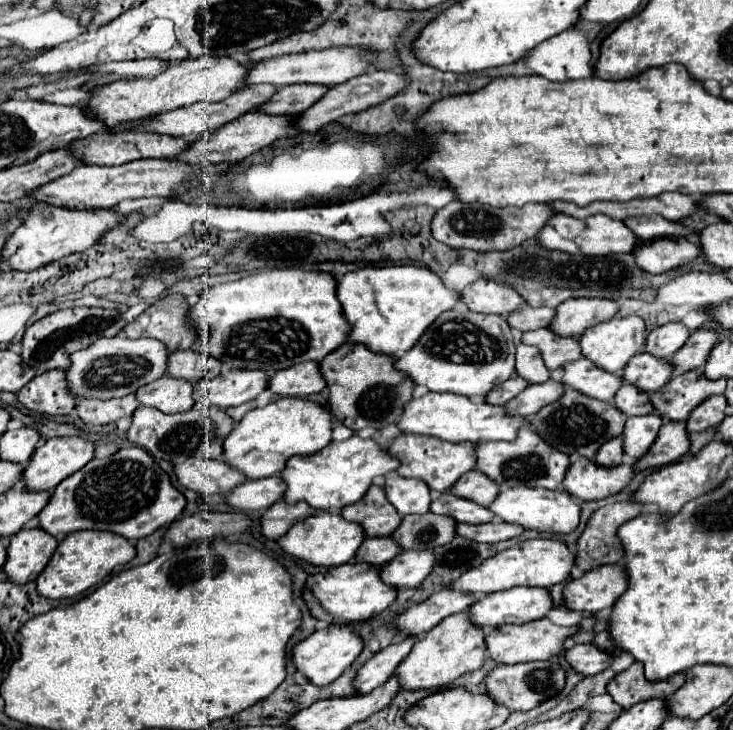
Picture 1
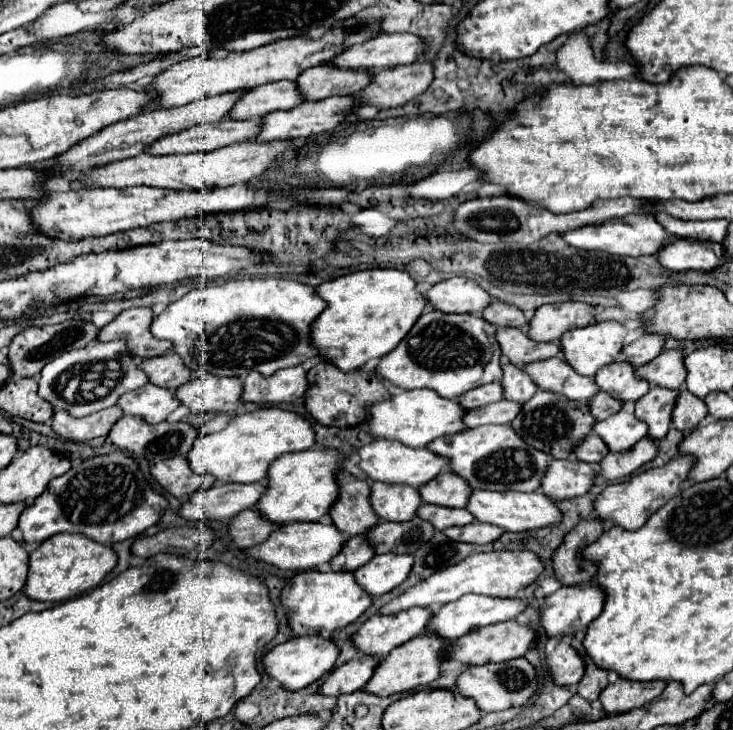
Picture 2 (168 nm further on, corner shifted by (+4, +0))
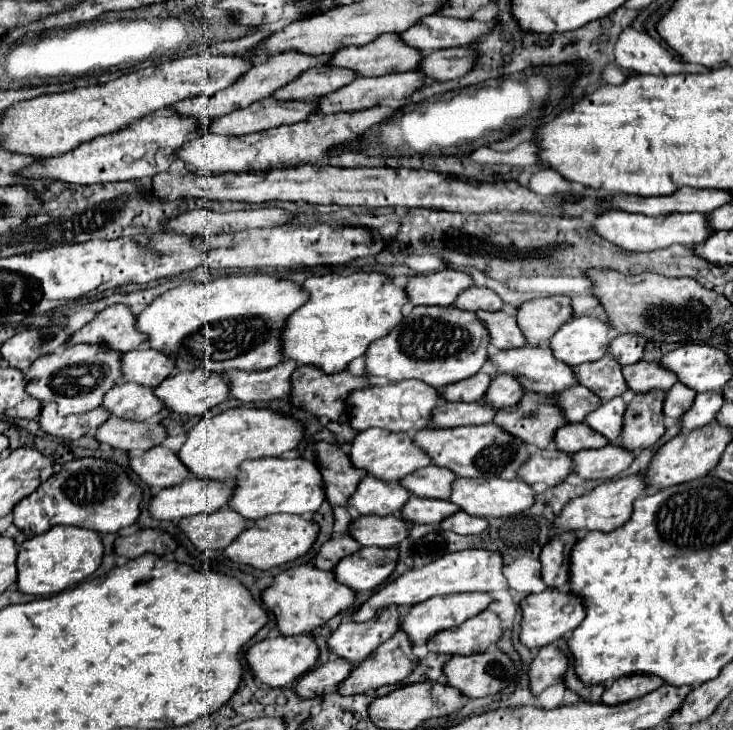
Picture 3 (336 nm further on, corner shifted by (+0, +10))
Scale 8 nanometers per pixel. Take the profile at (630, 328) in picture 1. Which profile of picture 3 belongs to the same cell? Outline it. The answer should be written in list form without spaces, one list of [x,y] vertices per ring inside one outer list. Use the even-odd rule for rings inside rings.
[[[577,317],[557,329],[549,341],[549,347],[559,361],[571,367],[587,361],[597,361],[607,353],[609,329],[611,327],[607,321]]]

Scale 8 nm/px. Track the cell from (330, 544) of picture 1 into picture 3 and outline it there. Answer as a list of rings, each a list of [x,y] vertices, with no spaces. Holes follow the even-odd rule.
[[[269,515],[249,523],[249,527],[225,547],[225,557],[239,565],[249,565],[253,569],[271,569],[303,557],[317,539],[317,523],[303,519],[301,515]]]

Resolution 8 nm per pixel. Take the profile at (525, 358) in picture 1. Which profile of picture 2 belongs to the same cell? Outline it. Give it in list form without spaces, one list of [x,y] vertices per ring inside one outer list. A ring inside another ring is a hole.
[[[513,363],[503,365],[503,389],[505,389],[505,399],[525,403],[529,397],[539,389],[529,375],[525,375],[523,367],[517,367]]]

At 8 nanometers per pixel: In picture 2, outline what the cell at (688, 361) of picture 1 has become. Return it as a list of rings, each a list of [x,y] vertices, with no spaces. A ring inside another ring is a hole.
[[[667,349],[635,373],[647,379],[651,385],[681,389],[685,383],[685,367],[681,367],[681,359],[685,359],[683,349]]]

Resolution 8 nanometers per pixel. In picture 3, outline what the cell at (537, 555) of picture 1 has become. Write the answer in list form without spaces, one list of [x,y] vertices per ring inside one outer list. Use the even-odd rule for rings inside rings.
[[[465,549],[457,553],[449,553],[445,557],[439,557],[437,561],[419,567],[409,569],[401,577],[397,577],[391,583],[381,585],[361,607],[357,607],[351,615],[353,621],[369,621],[373,615],[377,615],[379,609],[385,609],[389,605],[417,605],[423,603],[435,595],[451,595],[451,593],[465,593],[465,591],[499,591],[507,589],[507,581],[503,577],[503,559],[497,551],[485,551],[485,549]]]

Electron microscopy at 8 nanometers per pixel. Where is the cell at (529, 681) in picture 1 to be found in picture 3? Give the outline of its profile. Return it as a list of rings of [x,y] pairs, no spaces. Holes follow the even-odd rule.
[[[495,647],[487,653],[453,655],[443,667],[447,685],[459,689],[465,697],[493,695],[509,685],[515,673],[517,667],[513,661]]]

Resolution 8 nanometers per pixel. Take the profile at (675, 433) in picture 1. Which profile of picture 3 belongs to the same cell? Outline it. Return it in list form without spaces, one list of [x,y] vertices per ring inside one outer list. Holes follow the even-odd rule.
[[[609,443],[607,447],[601,447],[601,449],[577,451],[573,455],[573,475],[581,477],[581,479],[605,481],[605,479],[611,479],[611,477],[619,475],[621,471],[625,471],[631,465],[633,457],[635,457],[635,453],[629,453],[613,443]]]

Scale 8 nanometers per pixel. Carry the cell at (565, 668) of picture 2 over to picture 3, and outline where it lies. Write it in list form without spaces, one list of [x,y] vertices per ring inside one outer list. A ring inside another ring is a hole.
[[[541,647],[529,665],[529,689],[533,695],[539,695],[543,689],[561,683],[567,671],[567,657],[555,647]]]

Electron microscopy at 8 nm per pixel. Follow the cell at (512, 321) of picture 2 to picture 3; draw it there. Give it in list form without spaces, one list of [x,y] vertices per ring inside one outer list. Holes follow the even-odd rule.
[[[471,287],[465,289],[463,293],[457,295],[457,301],[453,303],[453,307],[457,309],[465,309],[465,311],[499,311],[503,307],[503,301],[491,291],[491,289],[481,289],[481,287]]]

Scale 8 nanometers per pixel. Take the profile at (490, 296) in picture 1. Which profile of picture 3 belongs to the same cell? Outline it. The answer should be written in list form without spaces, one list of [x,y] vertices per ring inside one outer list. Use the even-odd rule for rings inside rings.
[[[443,269],[427,275],[413,275],[405,285],[411,305],[453,305],[455,297],[471,287],[473,281],[467,273]]]

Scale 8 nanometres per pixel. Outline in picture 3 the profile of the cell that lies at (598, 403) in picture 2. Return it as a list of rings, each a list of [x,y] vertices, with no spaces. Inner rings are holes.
[[[573,385],[561,393],[555,393],[553,399],[557,401],[557,405],[561,405],[565,419],[569,423],[585,421],[585,415],[597,409],[601,403],[601,399],[595,393],[591,393],[589,389],[585,389],[583,385]]]

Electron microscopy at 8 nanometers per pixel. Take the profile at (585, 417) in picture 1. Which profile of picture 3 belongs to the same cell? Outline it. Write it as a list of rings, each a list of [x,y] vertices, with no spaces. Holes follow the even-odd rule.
[[[525,393],[517,405],[499,409],[493,423],[537,449],[545,449],[553,441],[555,431],[567,425],[553,397],[541,393]]]

